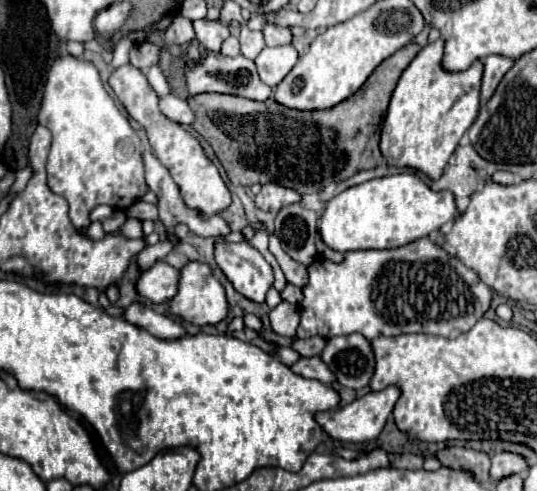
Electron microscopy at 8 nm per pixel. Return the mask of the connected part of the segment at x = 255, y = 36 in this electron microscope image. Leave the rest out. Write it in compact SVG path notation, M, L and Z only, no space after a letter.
M246 25L240 33L240 51L248 59L256 59L256 55L264 49L264 37L260 31L250 31Z

